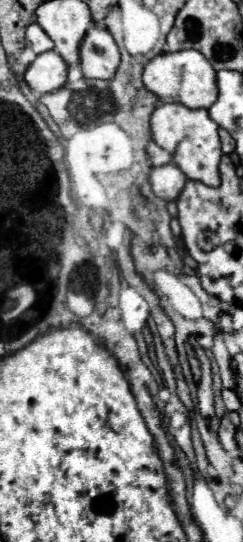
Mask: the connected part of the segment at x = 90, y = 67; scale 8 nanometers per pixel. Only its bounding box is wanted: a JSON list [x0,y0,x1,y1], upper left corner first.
[80,24,120,80]

